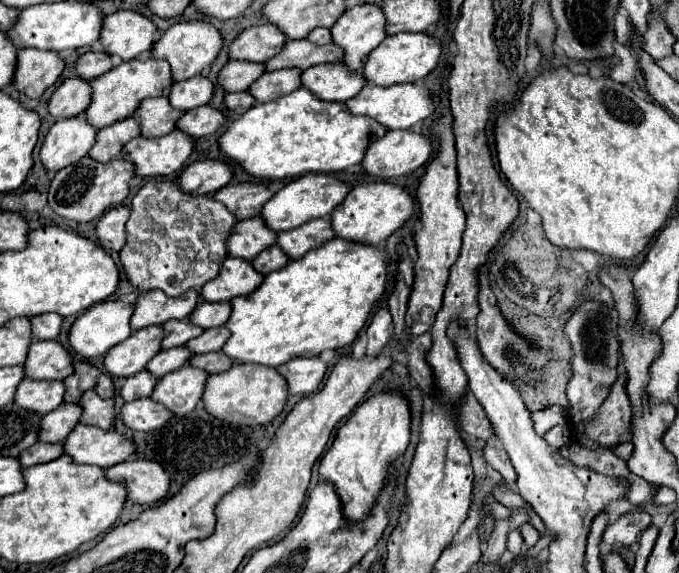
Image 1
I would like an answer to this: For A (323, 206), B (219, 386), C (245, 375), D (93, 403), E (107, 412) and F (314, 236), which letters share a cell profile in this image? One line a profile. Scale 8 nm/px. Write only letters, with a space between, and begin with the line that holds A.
A
B C
D E
F

